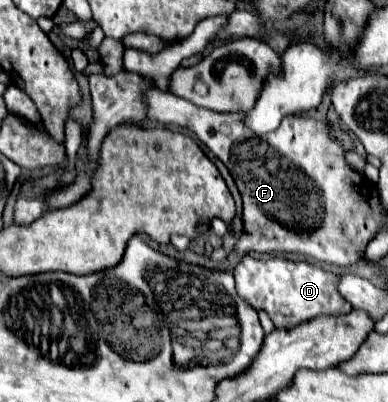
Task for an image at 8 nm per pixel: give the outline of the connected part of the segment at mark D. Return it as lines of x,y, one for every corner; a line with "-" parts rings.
244,256
234,268
238,296
254,310
264,310
276,328
292,328
320,314
344,314
352,304
338,292
340,276
310,262
292,262
281,257
256,260

